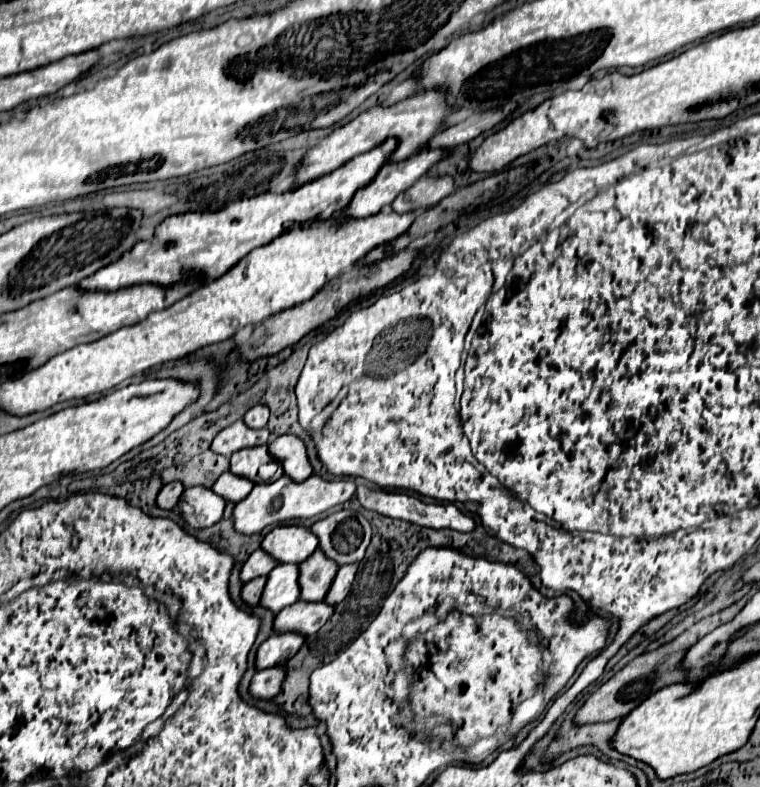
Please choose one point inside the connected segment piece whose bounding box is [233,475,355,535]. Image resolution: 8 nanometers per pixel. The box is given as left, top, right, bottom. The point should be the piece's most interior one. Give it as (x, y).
(284, 500)

